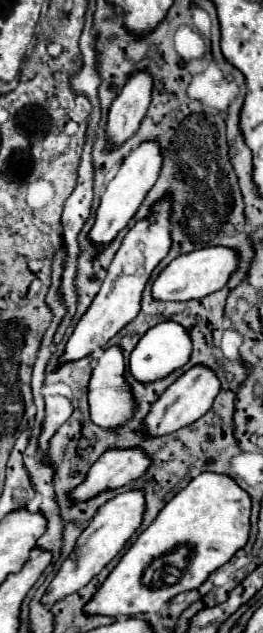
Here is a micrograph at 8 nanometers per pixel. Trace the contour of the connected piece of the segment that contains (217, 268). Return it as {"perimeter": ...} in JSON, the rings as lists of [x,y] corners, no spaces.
{"perimeter":[[[205,247],[199,251],[191,251],[173,259],[153,281],[151,293],[155,301],[191,301],[207,297],[215,293],[229,281],[231,273],[237,269],[237,257],[227,247]]]}

